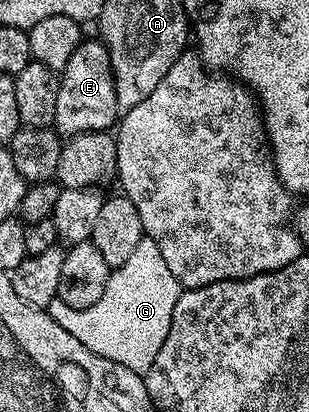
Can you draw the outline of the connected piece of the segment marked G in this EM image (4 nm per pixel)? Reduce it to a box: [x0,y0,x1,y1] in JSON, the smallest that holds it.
[45,238,180,374]

